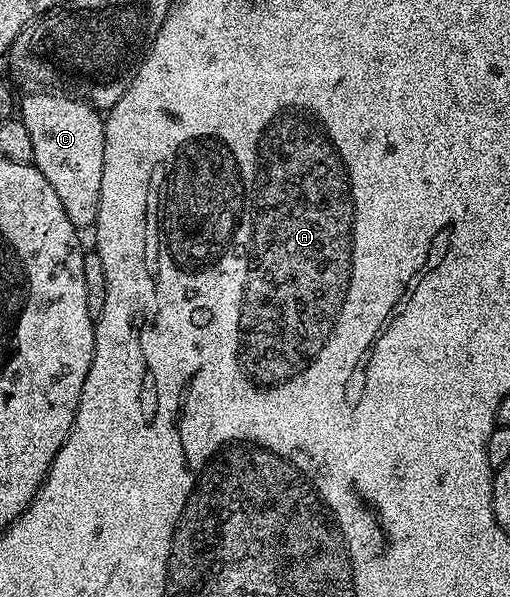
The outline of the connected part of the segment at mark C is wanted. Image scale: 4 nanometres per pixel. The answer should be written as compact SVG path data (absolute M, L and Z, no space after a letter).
M34 90L20 100L20 119L24 126L28 126L28 135L32 138L33 165L48 178L52 190L60 197L64 206L64 214L79 230L93 229L98 222L100 210L100 182L104 174L104 130L106 129L99 109L93 104L86 103L85 99L75 98L73 95L58 96L54 90Z

